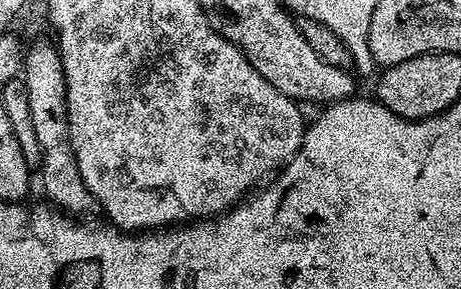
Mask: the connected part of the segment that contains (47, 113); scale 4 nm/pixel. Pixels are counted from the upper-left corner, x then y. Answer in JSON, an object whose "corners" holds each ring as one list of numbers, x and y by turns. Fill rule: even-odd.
{"corners":[[48,93,27,94,26,105,29,122,35,129,41,147,42,161,38,172,40,171,39,187,42,193,52,202,49,202,52,206,69,213,87,207,90,200,83,196,83,180,73,160,73,149,69,144,69,123,64,96,62,94,50,96]]}

